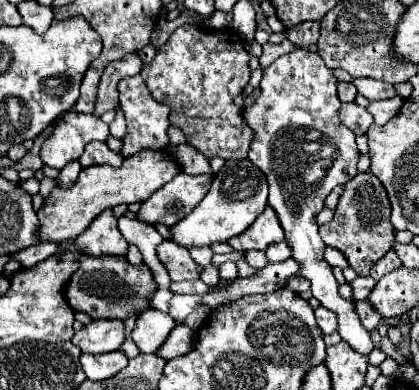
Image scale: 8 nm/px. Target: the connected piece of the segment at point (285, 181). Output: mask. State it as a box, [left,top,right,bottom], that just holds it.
[243,49,373,355]

